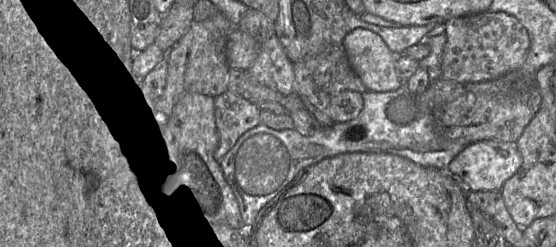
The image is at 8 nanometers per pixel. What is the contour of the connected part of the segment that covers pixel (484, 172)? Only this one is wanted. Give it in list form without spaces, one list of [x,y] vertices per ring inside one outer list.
[[[479,141],[468,145],[448,165],[447,171],[457,178],[467,192],[499,191],[506,180],[522,165],[522,156],[515,142]]]

